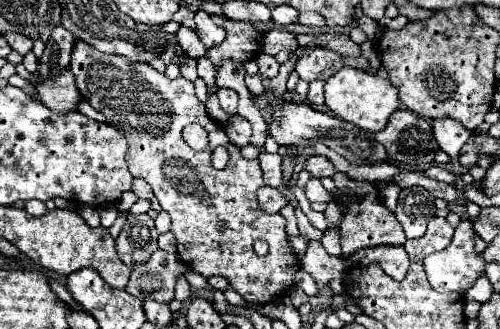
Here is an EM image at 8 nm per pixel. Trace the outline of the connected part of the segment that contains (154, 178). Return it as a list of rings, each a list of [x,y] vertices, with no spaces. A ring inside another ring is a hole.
[[[76,40],[76,46],[72,48],[70,70],[76,76],[76,86],[82,98],[88,100],[94,110],[102,112],[110,126],[118,128],[126,136],[128,168],[134,178],[142,178],[152,186],[154,196],[158,198],[162,210],[170,214],[172,218],[170,232],[176,236],[176,248],[180,258],[204,278],[224,276],[246,302],[266,304],[282,296],[294,284],[294,274],[300,268],[298,258],[288,246],[286,220],[278,212],[268,214],[260,208],[258,196],[256,196],[256,192],[264,186],[260,162],[246,160],[240,152],[242,148],[228,140],[222,124],[218,124],[206,114],[204,104],[196,96],[194,82],[182,76],[176,80],[170,80],[164,72],[154,70],[146,62],[128,62],[128,58],[120,58],[118,54],[100,54],[98,50],[92,50],[92,46],[80,40]],[[188,122],[196,122],[208,130],[210,144],[204,152],[196,152],[184,142],[182,128]],[[216,146],[224,146],[230,152],[230,164],[224,170],[216,170],[212,166],[212,150]],[[258,238],[270,244],[270,252],[266,256],[258,256],[252,248]]]

